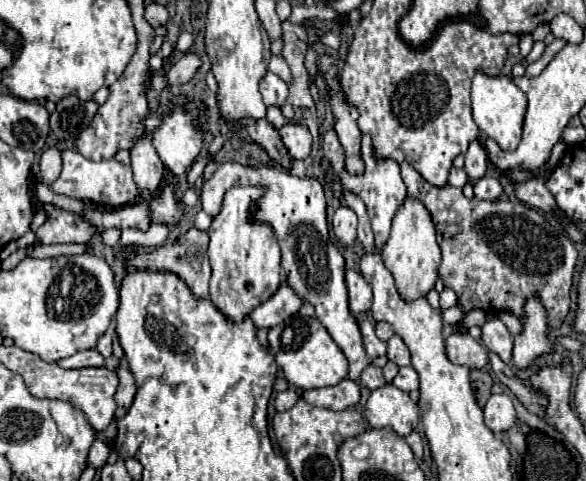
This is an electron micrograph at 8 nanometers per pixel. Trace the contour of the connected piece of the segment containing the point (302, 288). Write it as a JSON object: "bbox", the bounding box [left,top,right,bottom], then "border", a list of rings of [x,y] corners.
{"bbox":[202,162,368,380],"border":[[[224,162],[214,172],[210,180],[202,186],[202,208],[216,216],[222,204],[224,192],[238,184],[244,176],[244,186],[260,184],[266,186],[266,194],[258,200],[258,222],[268,222],[274,228],[276,240],[282,248],[282,268],[286,272],[288,284],[296,288],[296,294],[302,296],[306,302],[312,302],[316,308],[316,318],[326,326],[334,342],[340,346],[348,360],[348,378],[358,380],[360,372],[368,366],[368,356],[362,346],[362,336],[356,324],[356,318],[348,310],[348,292],[344,284],[344,258],[340,250],[330,242],[328,226],[326,226],[326,198],[324,188],[314,178],[298,178],[286,170],[272,168],[272,166],[244,166],[238,162]]]}

